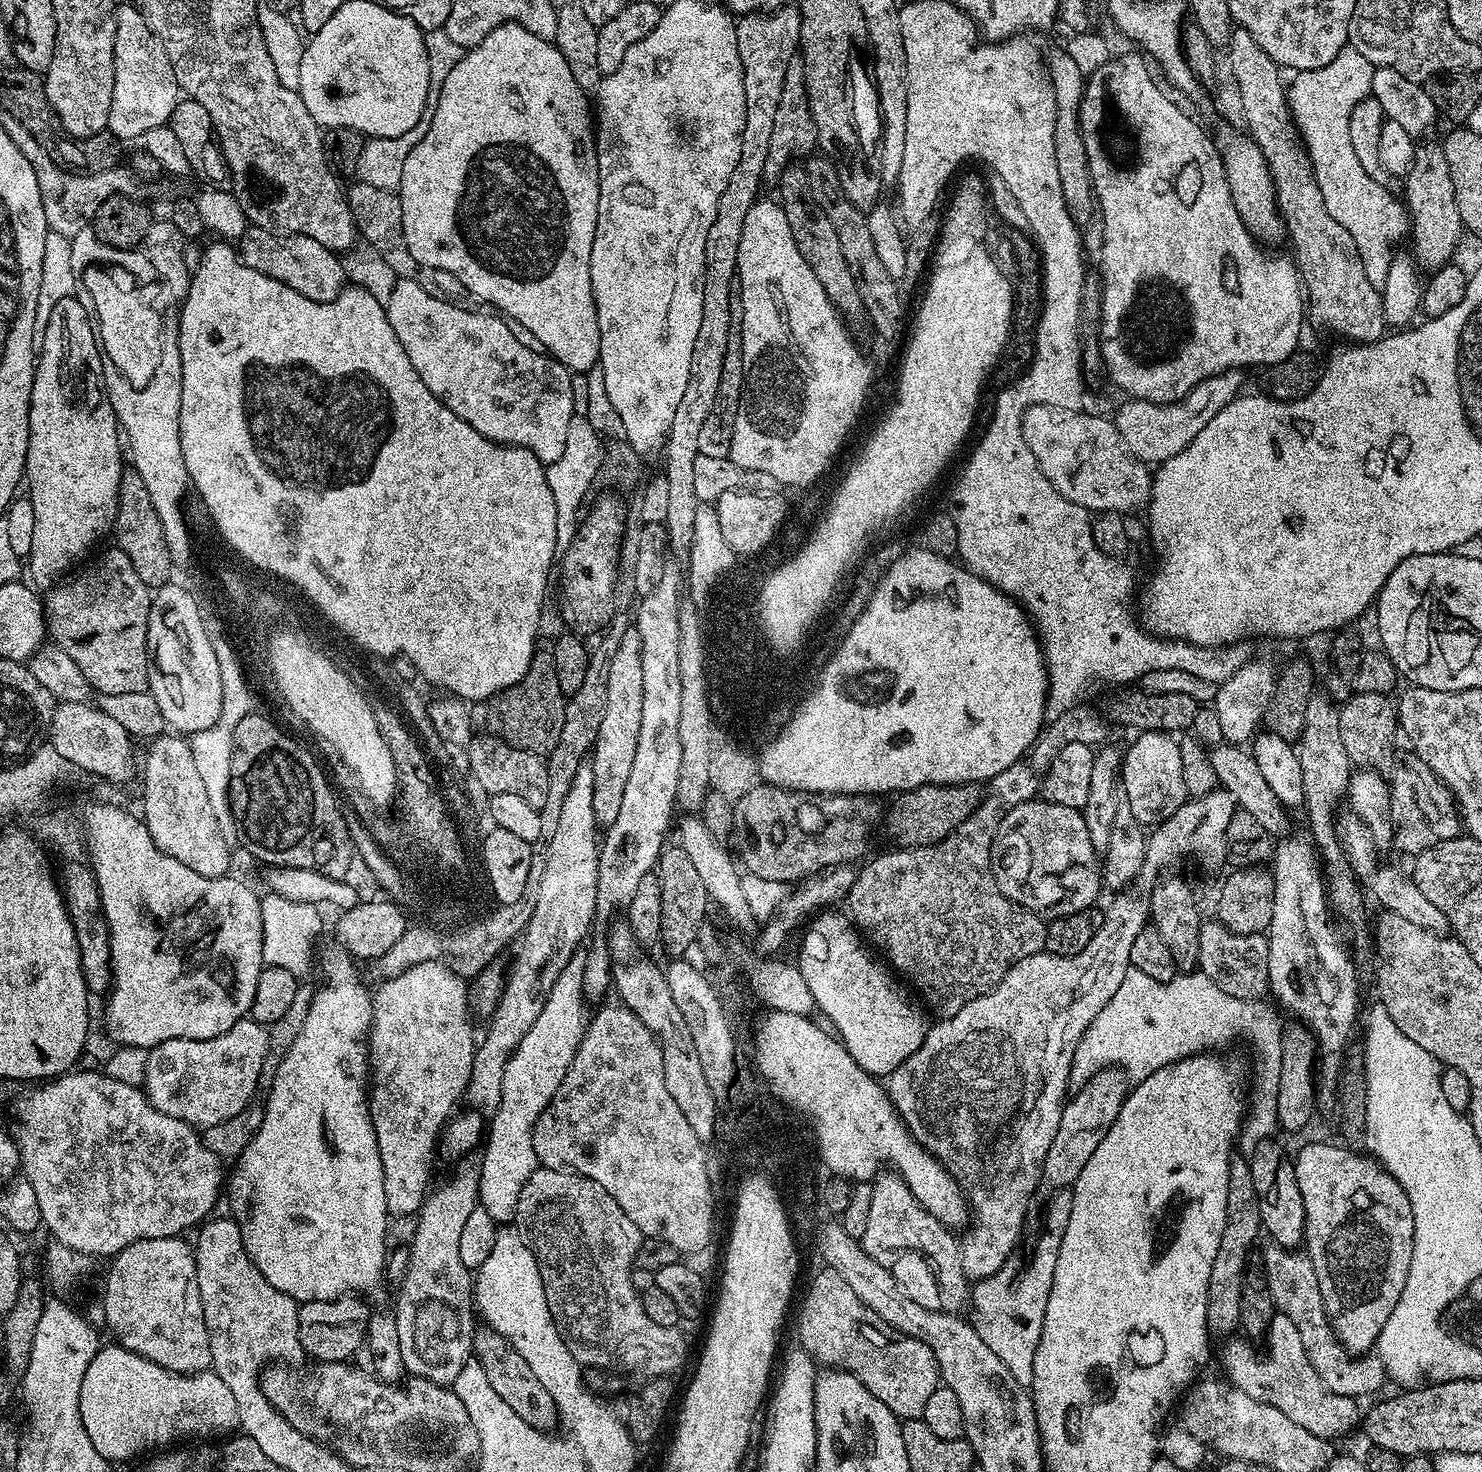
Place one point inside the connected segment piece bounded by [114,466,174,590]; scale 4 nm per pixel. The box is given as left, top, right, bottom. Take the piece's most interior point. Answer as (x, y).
(138, 530)

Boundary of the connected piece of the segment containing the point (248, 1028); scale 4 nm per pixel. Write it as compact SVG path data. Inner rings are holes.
M251 1018L238 1021L226 1034L214 1038L167 1040L149 1051L142 1091L170 1118L185 1120L197 1130L218 1126L253 1103L269 1043L268 1028Z

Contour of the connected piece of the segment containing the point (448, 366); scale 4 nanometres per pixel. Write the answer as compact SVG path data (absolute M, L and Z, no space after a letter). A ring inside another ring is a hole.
M397 279L395 283L388 300L386 296L388 321L394 326L394 334L398 334L398 342L402 342L402 350L406 350L414 370L418 370L418 378L426 382L426 390L454 410L458 418L474 426L478 434L494 443L530 450L545 466L558 462L562 450L566 450L566 434L578 408L578 392L576 400L576 392L572 389L573 373L547 352L537 350L531 343L523 344L512 333L513 325L507 319L491 311L471 312L448 300L439 300L420 285L419 279Z

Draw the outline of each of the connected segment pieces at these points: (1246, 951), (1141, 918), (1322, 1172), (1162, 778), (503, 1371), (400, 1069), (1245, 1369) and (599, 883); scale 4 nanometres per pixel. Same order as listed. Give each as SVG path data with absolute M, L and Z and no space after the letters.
M1212 918L1210 922L1201 923L1200 937L1198 938L1198 968L1210 978L1210 982L1215 982L1218 990L1226 990L1234 998L1242 998L1249 1002L1260 1002L1265 995L1269 995L1270 970L1268 969L1268 937L1267 935L1255 932L1254 934L1234 934L1226 926L1222 926L1220 921Z
M1132 896L1118 897L1109 908L1106 908L1102 926L1098 926L1098 934L1090 938L1090 946L1086 946L1086 950L1073 956L1055 956L1053 952L1045 950L1030 958L1022 958L1022 962L1015 964L1004 975L1002 982L998 982L998 986L974 998L974 1002L966 1002L966 1006L962 1006L958 1014L945 1020L937 1019L936 1025L933 1023L924 1035L924 1045L914 1050L914 1054L910 1054L910 1058L906 1058L906 1062L902 1062L902 1066L895 1068L887 1077L888 1097L891 1098L902 1122L908 1127L908 1133L956 1179L958 1186L968 1197L970 1227L963 1233L965 1236L962 1236L960 1240L960 1257L969 1281L985 1280L1003 1264L1009 1263L1011 1256L1008 1255L1015 1250L1016 1243L1020 1240L1020 1231L1024 1228L1024 1219L1028 1216L1028 1203L1031 1202L1032 1195L1040 1188L1040 1175L1046 1162L1046 1153L1050 1150L1050 1142L1054 1142L1054 1134L1058 1134L1058 1118L1062 1118L1062 1110L1070 1092L1072 1063L1078 1042L1084 1037L1090 1022L1094 1022L1102 1006L1106 1006L1106 1002L1114 998L1114 990L1122 986L1122 978L1126 978L1126 970L1130 966L1130 949L1134 947L1134 938L1138 938L1138 934L1149 923L1149 920L1149 905L1143 899L1140 901Z
M1308 1144L1296 1156L1294 1183L1298 1186L1298 1190L1302 1190L1302 1206L1306 1210L1303 1247L1314 1266L1314 1274L1318 1274L1318 1290L1322 1294L1324 1313L1328 1316L1328 1324L1332 1327L1336 1339L1348 1352L1368 1354L1375 1349L1376 1340L1382 1334L1382 1326L1386 1326L1386 1318L1390 1318L1394 1306L1398 1306L1398 1298L1402 1298L1402 1286L1406 1286L1406 1274L1410 1274L1410 1258L1414 1246L1414 1220L1406 1192L1398 1186L1396 1179L1386 1171L1379 1160L1368 1154L1359 1156L1361 1154L1359 1151L1336 1144Z
M1141 731L1136 737L1138 737L1137 740L1128 749L1126 747L1123 749L1118 780L1122 785L1123 799L1130 806L1130 814L1134 814L1136 821L1145 826L1158 826L1163 820L1168 820L1170 814L1174 814L1174 810L1181 808L1190 798L1182 780L1180 745L1166 732Z
M487 1326L477 1327L473 1333L472 1348L476 1359L484 1368L491 1387L517 1416L534 1428L552 1430L557 1427L559 1416L553 1396L535 1377L534 1370L527 1365L522 1354L514 1350L512 1344L504 1336Z
M427 960L421 964L412 964L394 978L380 980L378 986L380 989L372 992L372 1030L368 1033L368 1113L378 1138L389 1217L412 1218L419 1212L424 1197L430 1191L428 1178L432 1174L432 1155L438 1152L441 1132L454 1112L452 1107L459 1100L461 1103L468 1091L478 1040L472 1037L469 985L461 976L454 974L447 963Z
M1277 1314L1272 1318L1272 1324L1268 1327L1266 1345L1268 1353L1260 1357L1252 1352L1253 1345L1247 1339L1232 1338L1227 1341L1224 1348L1224 1372L1227 1383L1233 1388L1242 1390L1242 1394L1250 1394L1263 1404L1274 1406L1290 1418L1290 1422L1298 1422L1302 1430L1310 1430L1323 1440L1335 1441L1336 1436L1344 1436L1352 1427L1359 1425L1362 1420L1362 1408L1358 1405L1357 1397L1334 1394L1318 1378L1318 1370L1310 1366L1310 1358L1306 1358L1306 1350L1302 1350L1302 1338L1298 1338L1298 1329L1294 1322L1283 1314Z
M665 563L664 573L654 586L654 590L643 593L634 608L634 626L642 638L642 730L638 732L638 750L634 752L634 767L630 770L630 778L626 782L626 791L622 793L622 806L618 810L618 818L603 829L602 839L598 844L596 857L596 915L595 919L611 921L616 908L627 909L630 898L634 898L634 890L642 883L646 874L654 871L660 853L666 847L664 839L668 836L668 827L672 824L672 811L678 808L676 790L676 771L682 763L682 743L679 741L677 712L680 706L680 683L678 642L679 612L682 607L682 572Z

